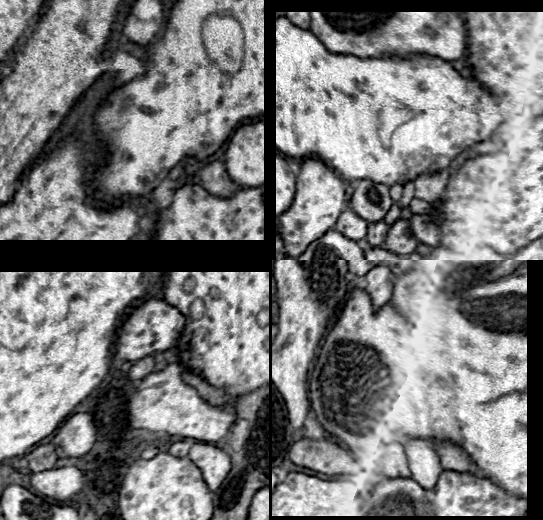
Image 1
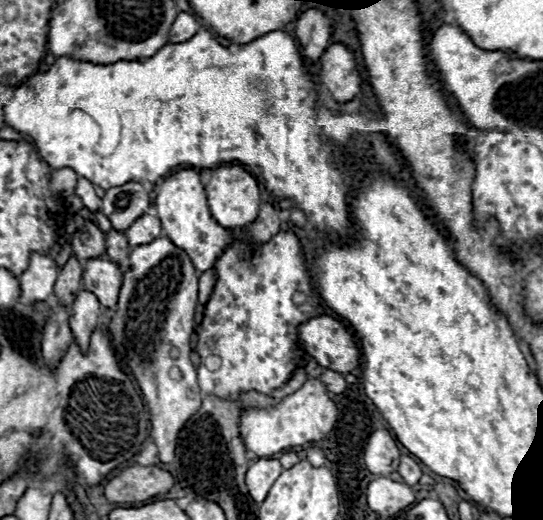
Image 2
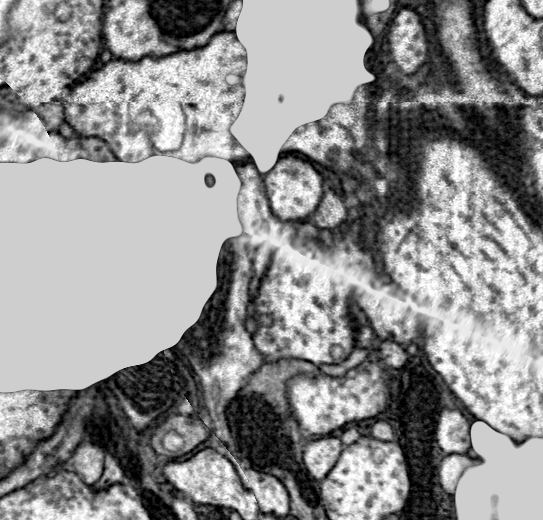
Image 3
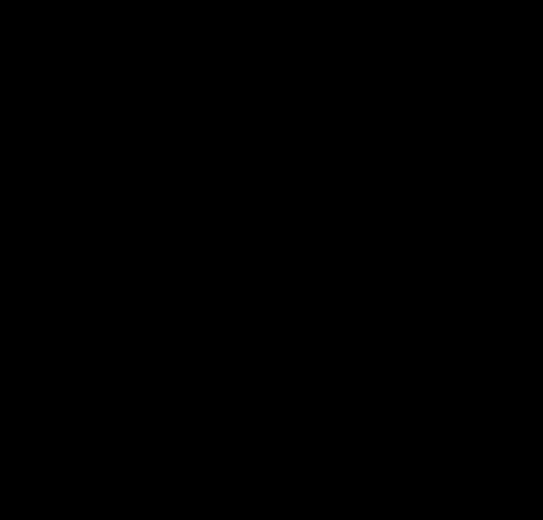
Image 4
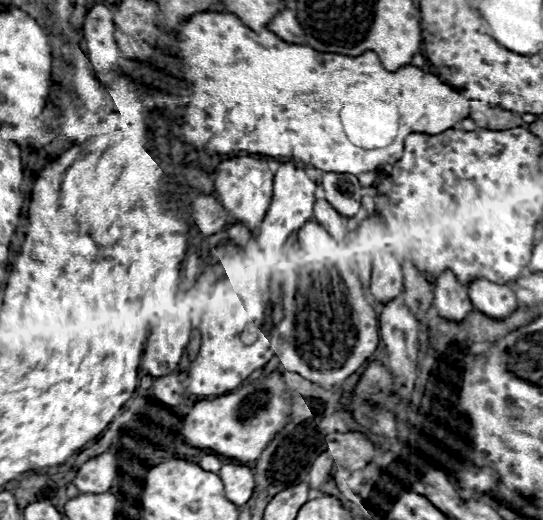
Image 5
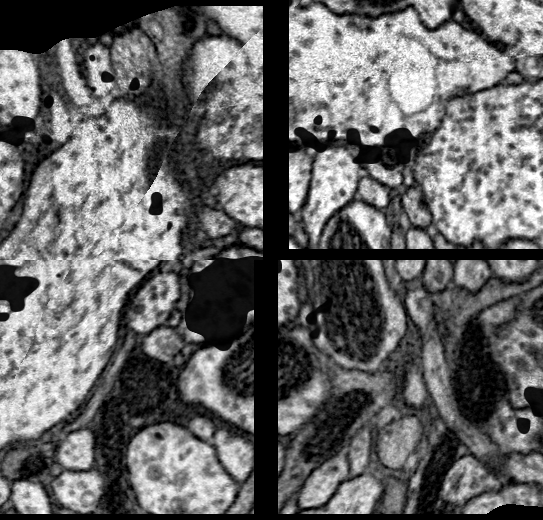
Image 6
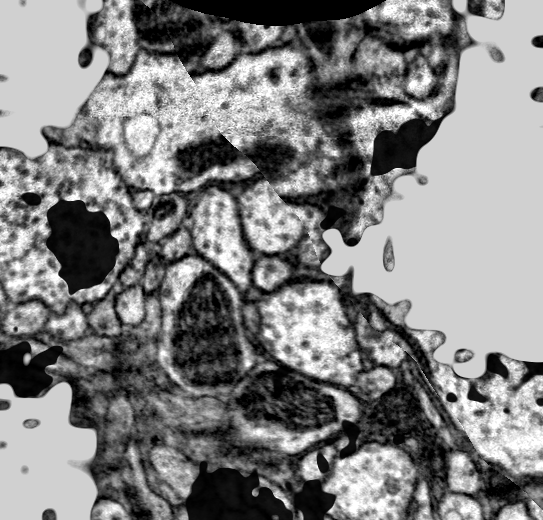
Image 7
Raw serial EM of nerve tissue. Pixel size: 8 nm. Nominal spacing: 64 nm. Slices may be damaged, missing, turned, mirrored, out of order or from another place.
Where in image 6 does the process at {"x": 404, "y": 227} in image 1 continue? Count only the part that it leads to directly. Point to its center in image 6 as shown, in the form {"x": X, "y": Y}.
{"x": 419, "y": 213}

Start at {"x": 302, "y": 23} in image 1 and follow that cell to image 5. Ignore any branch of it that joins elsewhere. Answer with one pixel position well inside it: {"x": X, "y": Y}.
{"x": 285, "y": 26}

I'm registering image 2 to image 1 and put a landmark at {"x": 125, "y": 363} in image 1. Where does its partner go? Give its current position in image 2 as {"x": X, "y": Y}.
{"x": 354, "y": 375}

